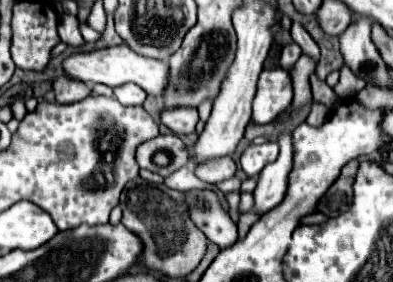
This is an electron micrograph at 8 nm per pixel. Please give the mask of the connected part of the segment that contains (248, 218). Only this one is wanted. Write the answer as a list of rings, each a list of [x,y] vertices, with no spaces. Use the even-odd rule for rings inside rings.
[[[244,213],[240,217],[240,222],[238,222],[238,240],[241,240],[244,238],[244,236],[247,234],[247,231],[250,229],[252,224],[254,224],[256,221],[258,221],[261,218],[260,215],[256,213]]]

